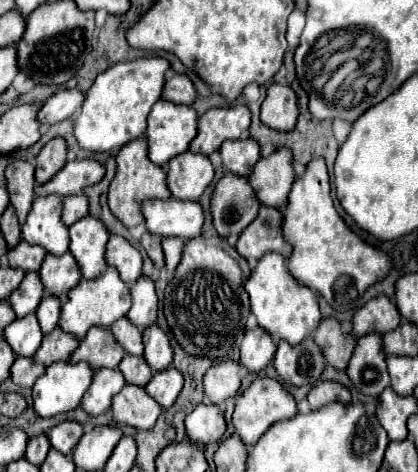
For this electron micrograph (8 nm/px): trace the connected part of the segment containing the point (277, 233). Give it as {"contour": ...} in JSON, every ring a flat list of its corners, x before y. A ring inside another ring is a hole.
{"contour":[[262,206,256,220,240,234,236,242,236,252,242,258,262,258,266,252,282,254,290,258,292,248,282,238,282,214,276,208]]}

